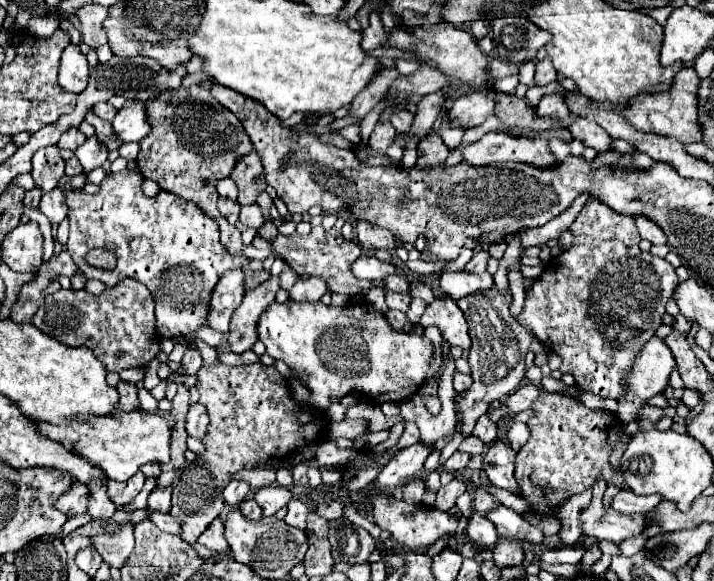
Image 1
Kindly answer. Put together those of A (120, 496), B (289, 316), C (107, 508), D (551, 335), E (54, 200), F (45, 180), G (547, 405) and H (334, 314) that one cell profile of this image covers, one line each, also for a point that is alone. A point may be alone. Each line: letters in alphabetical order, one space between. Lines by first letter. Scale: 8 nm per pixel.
A
B H
C
D
E
F
G

